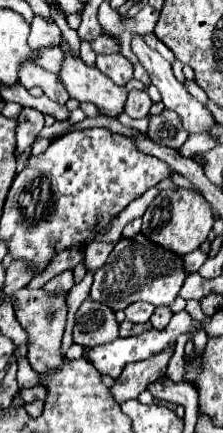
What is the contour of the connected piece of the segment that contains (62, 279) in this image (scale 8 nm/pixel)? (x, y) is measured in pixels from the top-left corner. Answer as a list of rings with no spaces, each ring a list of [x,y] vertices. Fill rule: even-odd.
[[[66,270],[66,272],[54,276],[52,280],[48,280],[48,282],[44,284],[44,290],[46,290],[46,292],[54,292],[54,294],[64,294],[64,292],[68,292],[72,286],[74,286],[72,270]]]

